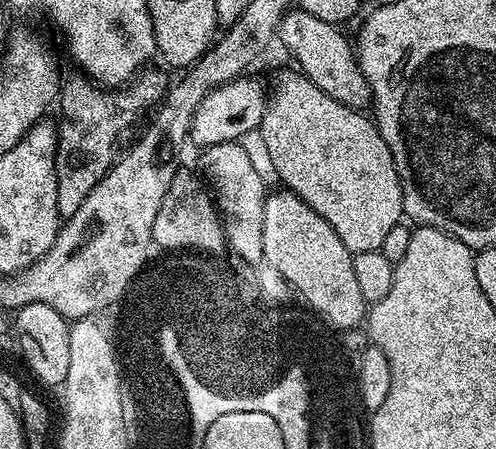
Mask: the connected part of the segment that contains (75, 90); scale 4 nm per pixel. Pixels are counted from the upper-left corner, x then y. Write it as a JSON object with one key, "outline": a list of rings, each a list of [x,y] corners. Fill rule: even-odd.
{"outline":[[[145,70],[123,89],[101,89],[91,79],[76,73],[73,79],[65,78],[58,96],[60,119],[56,133],[56,180],[58,181],[58,209],[61,216],[67,217],[78,213],[78,207],[90,197],[90,191],[104,177],[118,158],[116,146],[120,143],[120,134],[135,121],[139,115],[147,116],[163,100],[169,86],[167,79],[160,71]]]}

